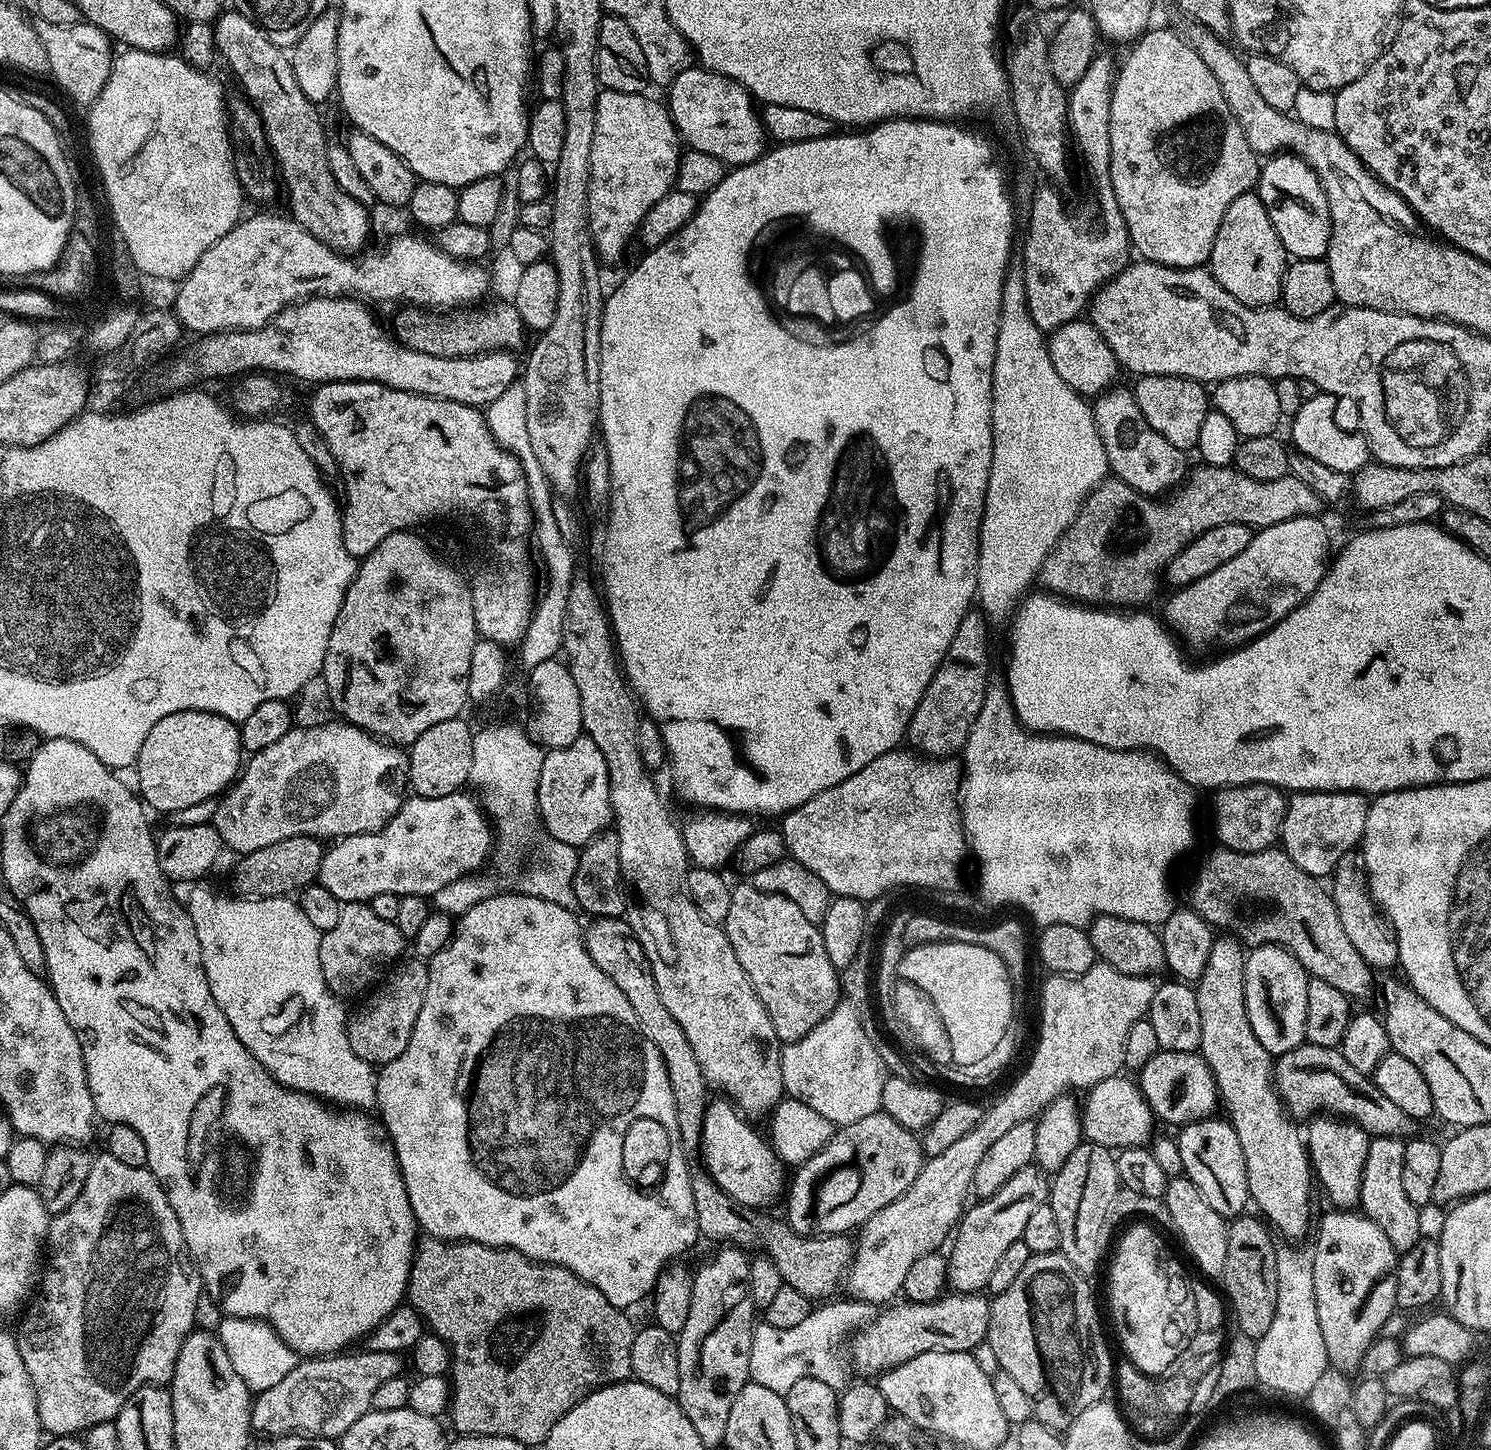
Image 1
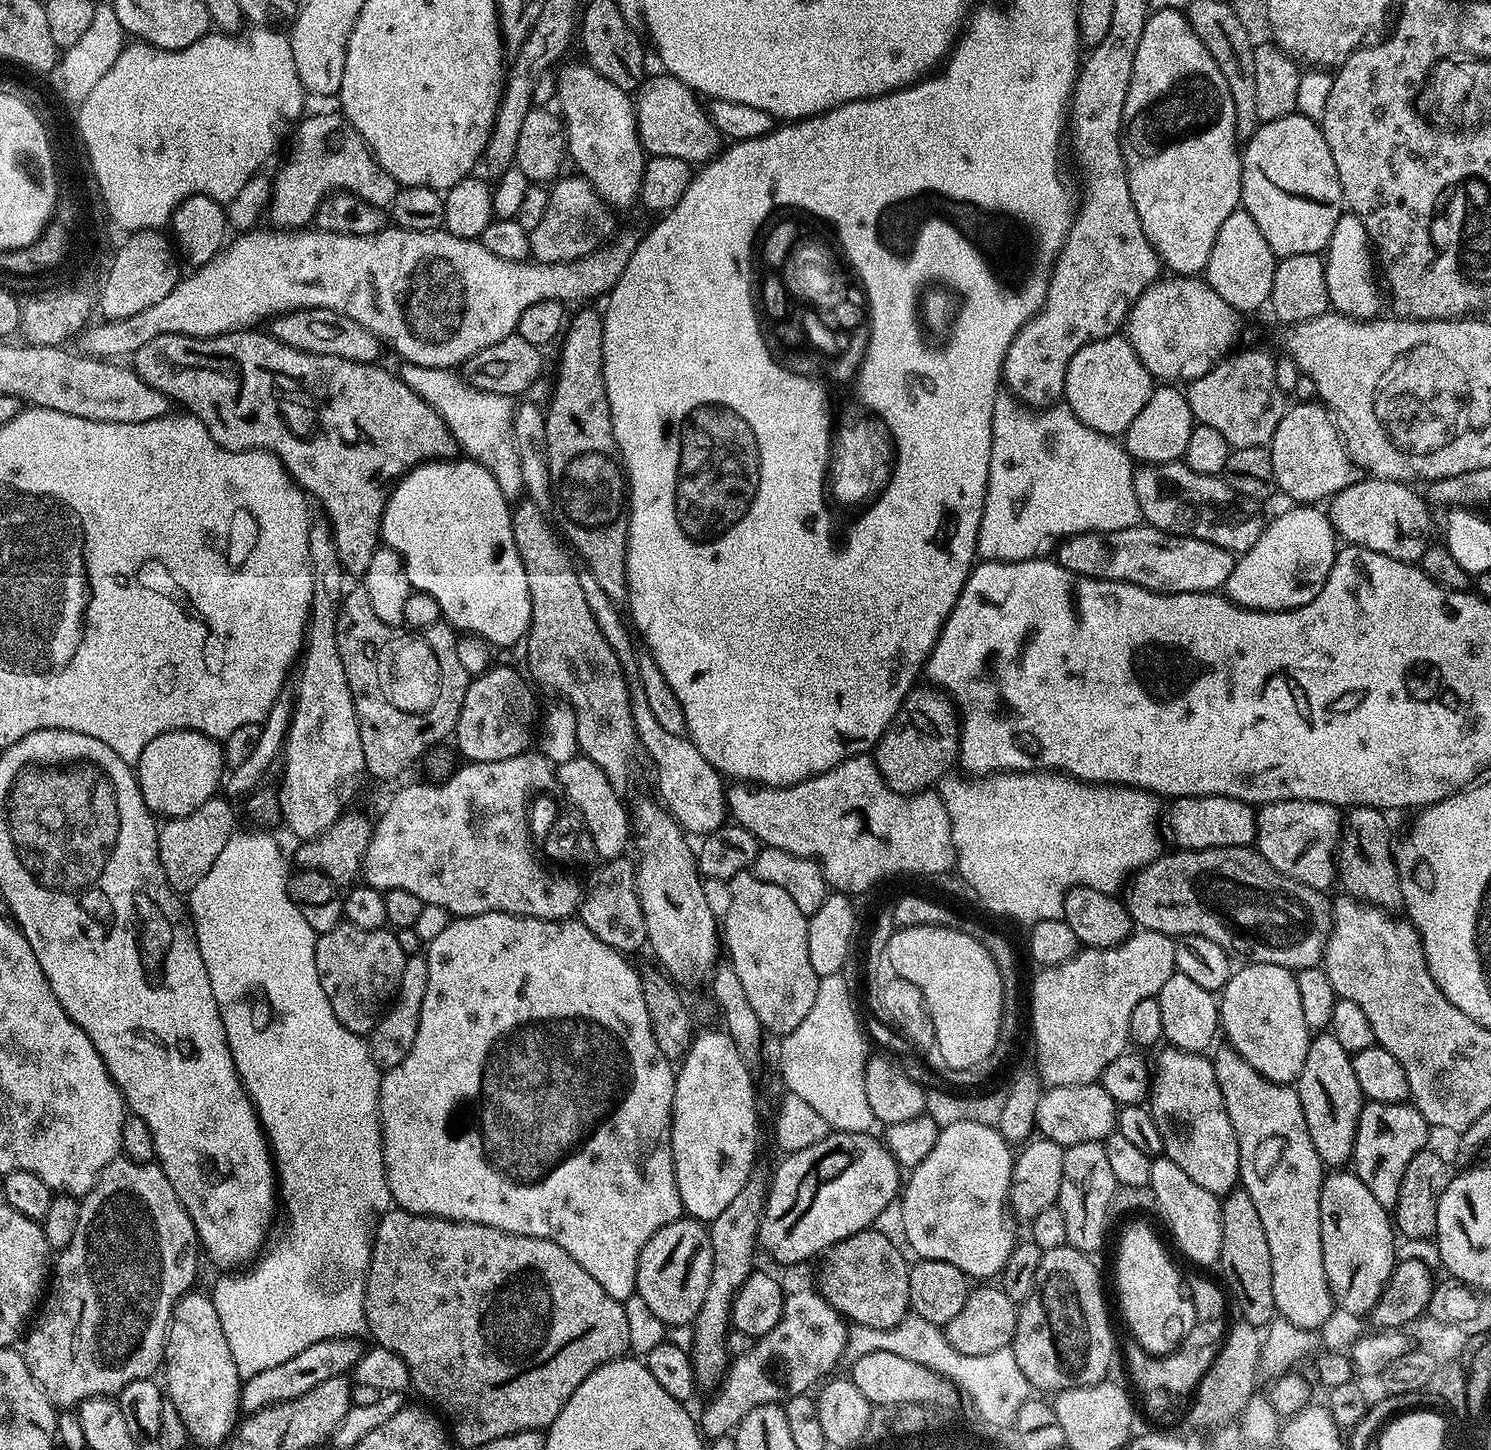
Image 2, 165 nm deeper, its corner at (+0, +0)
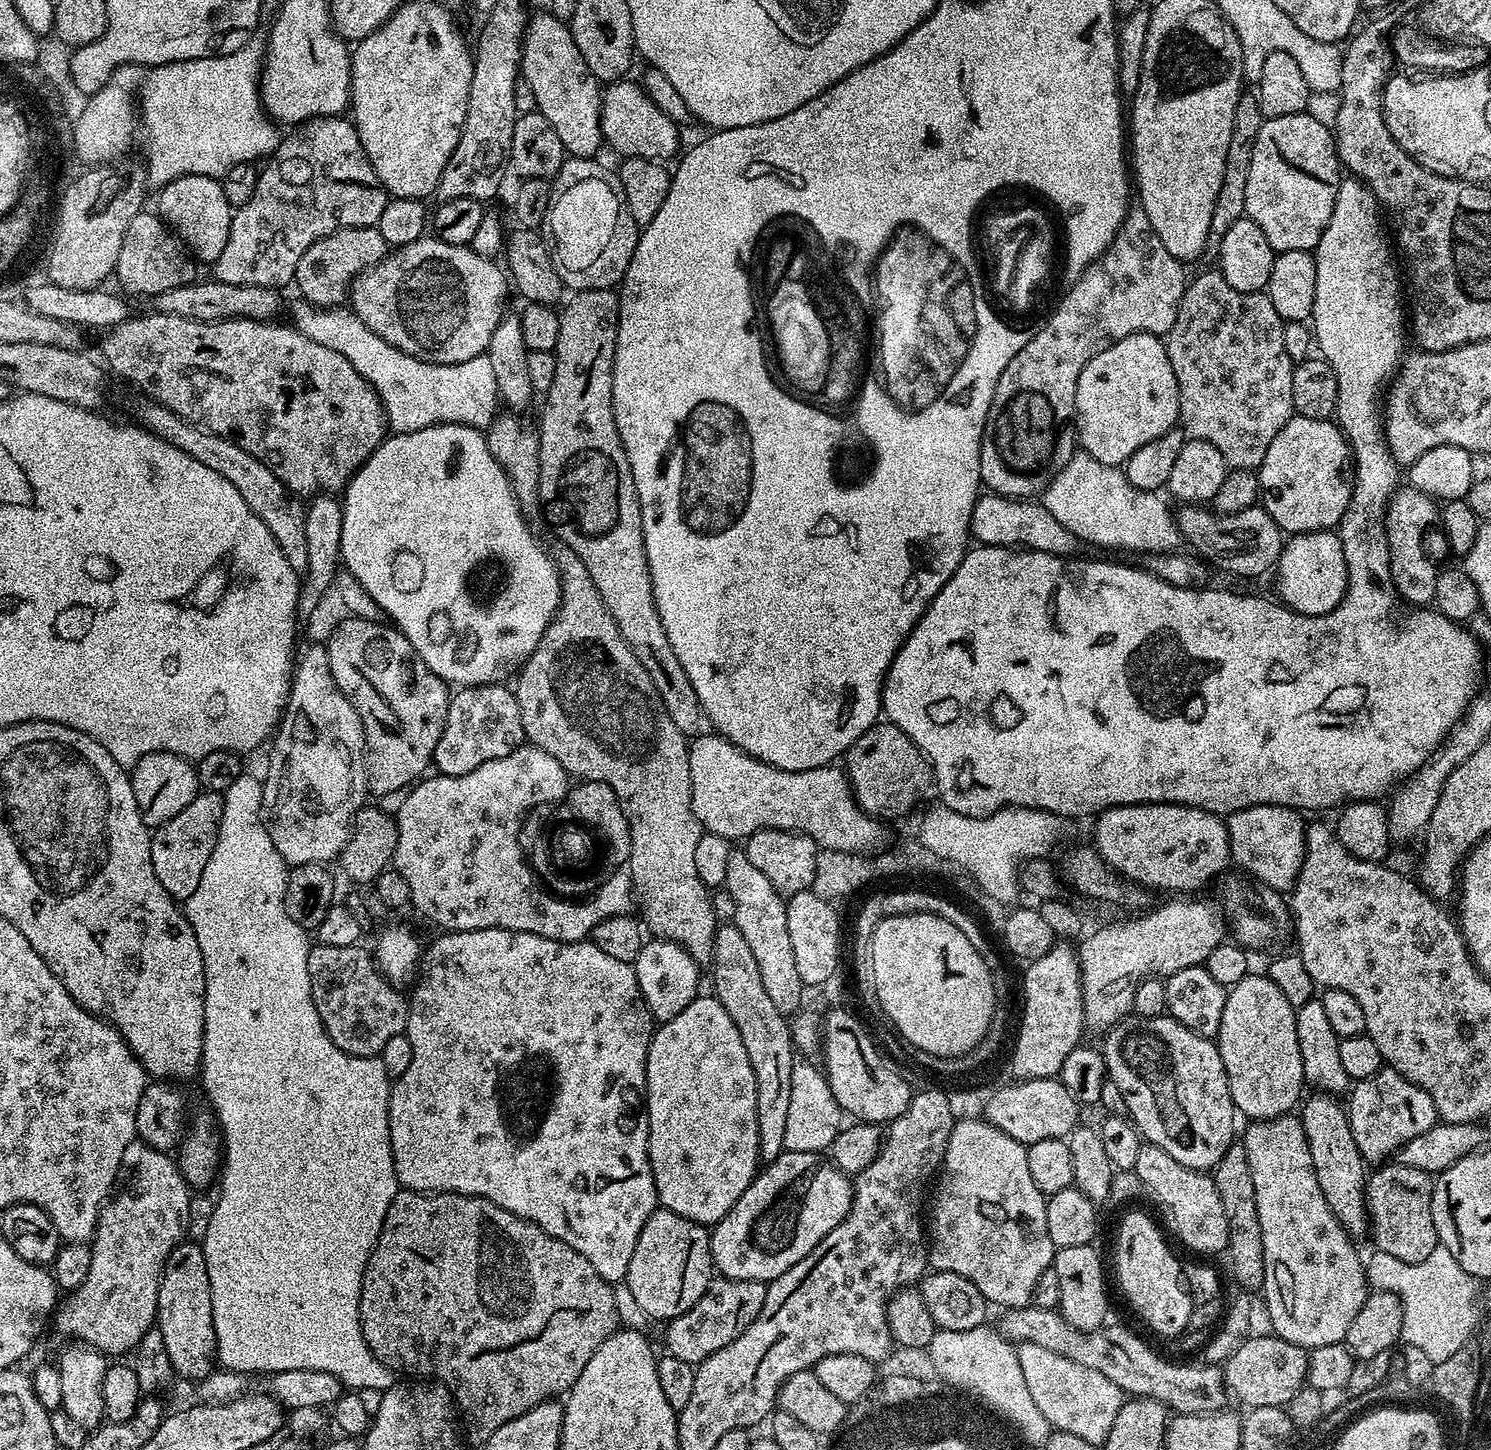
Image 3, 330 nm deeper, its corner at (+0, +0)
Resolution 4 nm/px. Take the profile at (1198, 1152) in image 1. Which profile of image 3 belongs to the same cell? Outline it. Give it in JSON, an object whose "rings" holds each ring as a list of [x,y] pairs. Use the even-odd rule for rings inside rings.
{"rings":[[[1167,1014],[1154,1018],[1129,1015],[1107,1029],[1105,1036],[1108,1037],[1102,1043],[1102,1051],[1104,1065],[1108,1068],[1107,1079],[1112,1080],[1118,1090],[1122,1090],[1128,1116],[1141,1137],[1147,1143],[1166,1150],[1166,1154],[1170,1154],[1174,1162],[1182,1162],[1182,1166],[1199,1172],[1215,1169],[1222,1154],[1226,1154],[1234,1142],[1235,1136],[1232,1135],[1236,1132],[1238,1121],[1219,1047],[1209,1037],[1194,1034],[1194,1030],[1186,1030],[1182,1022]]]}

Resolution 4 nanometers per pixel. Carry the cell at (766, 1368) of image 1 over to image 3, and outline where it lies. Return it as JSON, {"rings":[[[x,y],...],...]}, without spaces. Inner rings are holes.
{"rings":[[[989,1328],[938,1330],[927,1346],[928,1360],[940,1380],[947,1377],[964,1388],[975,1389],[975,1393],[981,1393],[996,1409],[1001,1409],[1013,1420],[1028,1420],[1030,1414],[1036,1414],[1034,1408],[1038,1406],[1026,1387],[1026,1378],[1022,1378],[1022,1366],[1018,1364],[1016,1349],[999,1331],[991,1332]]]}

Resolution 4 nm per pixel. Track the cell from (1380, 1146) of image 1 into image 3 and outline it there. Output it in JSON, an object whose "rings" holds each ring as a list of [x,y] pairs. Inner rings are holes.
{"rings":[[[1390,1066],[1351,1085],[1346,1096],[1346,1111],[1350,1134],[1354,1134],[1354,1142],[1364,1161],[1372,1166],[1387,1161],[1410,1138],[1418,1138],[1418,1134],[1423,1134],[1438,1123],[1436,1107],[1430,1094]]]}

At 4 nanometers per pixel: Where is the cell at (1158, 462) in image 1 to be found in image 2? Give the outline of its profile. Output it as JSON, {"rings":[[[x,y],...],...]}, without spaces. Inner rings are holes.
{"rings":[[[1171,460],[1165,464],[1140,464],[1132,477],[1141,517],[1158,530],[1202,538],[1202,542],[1212,542],[1237,554],[1250,550],[1264,532],[1266,516],[1260,513],[1261,505],[1235,492],[1220,476],[1198,474],[1188,464]]]}

